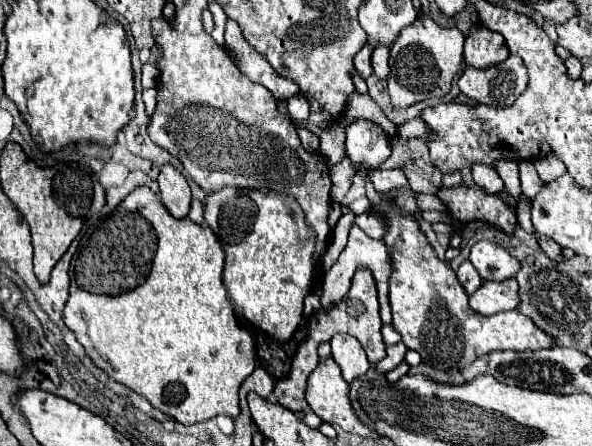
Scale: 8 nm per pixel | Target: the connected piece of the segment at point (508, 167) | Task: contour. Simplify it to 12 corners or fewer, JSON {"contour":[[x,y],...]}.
{"contour":[[497,160],[493,168],[515,198],[521,194],[519,164]]}

